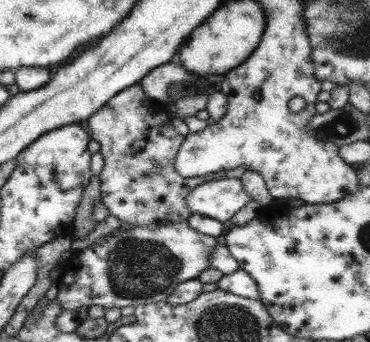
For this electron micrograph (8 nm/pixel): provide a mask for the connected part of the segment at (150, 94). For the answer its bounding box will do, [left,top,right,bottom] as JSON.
[138,61,196,104]

